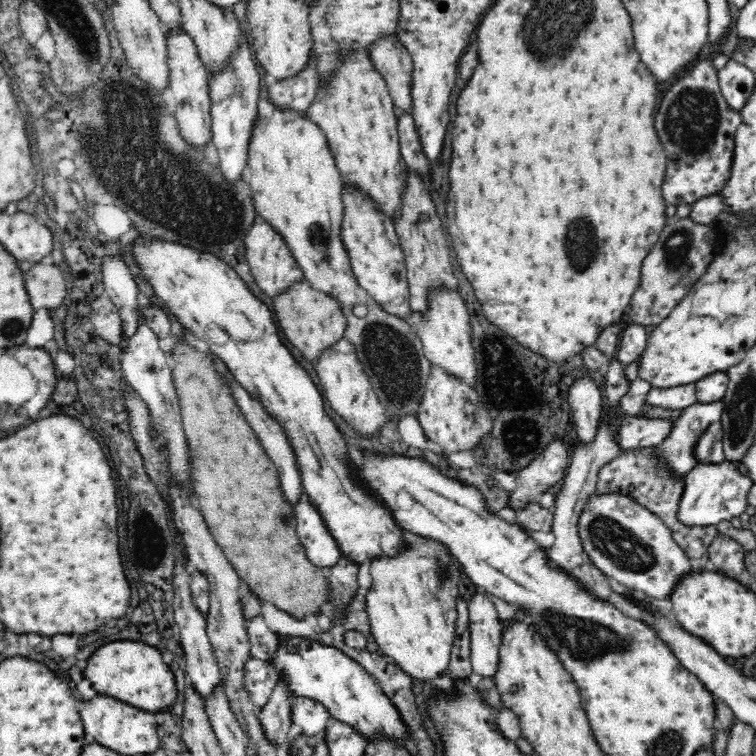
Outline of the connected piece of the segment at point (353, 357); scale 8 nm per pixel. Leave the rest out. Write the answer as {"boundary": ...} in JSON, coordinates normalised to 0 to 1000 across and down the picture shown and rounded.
{"boundary":[[[456,446],[450,447],[442,458],[423,466],[417,488],[426,509],[426,519],[443,546],[455,553],[456,558],[464,558],[476,577],[497,577],[500,569],[511,561],[513,550],[504,532],[500,532],[495,509],[491,508],[487,496],[481,495],[468,456],[456,450]]]}

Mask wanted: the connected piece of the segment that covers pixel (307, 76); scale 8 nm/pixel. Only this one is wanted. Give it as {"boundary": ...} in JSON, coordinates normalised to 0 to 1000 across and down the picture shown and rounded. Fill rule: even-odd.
{"boundary":[[[413,66],[407,77],[407,87],[399,95],[394,95],[386,103],[366,106],[353,119],[357,136],[370,146],[390,146],[390,148],[406,151],[422,116],[419,82]]]}

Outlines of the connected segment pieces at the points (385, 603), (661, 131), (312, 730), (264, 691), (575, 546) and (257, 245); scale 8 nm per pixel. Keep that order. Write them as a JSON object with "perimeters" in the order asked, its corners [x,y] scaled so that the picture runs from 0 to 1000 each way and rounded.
{"perimeters":[[[[573,712],[540,717],[526,735],[505,735],[489,743],[492,776],[485,811],[497,854],[545,899],[571,905],[594,882],[604,827],[603,795],[611,770],[611,745],[595,726]]],[[[926,74],[896,101],[873,135],[865,164],[884,206],[884,233],[876,243],[881,267],[914,271],[952,254],[963,243],[971,214],[971,177],[981,165],[981,152],[970,146],[954,124],[942,79]]],[[[405,921],[389,926],[385,942],[388,960],[397,960],[399,970],[407,974],[427,971],[437,948],[431,935],[419,926]]],[[[328,870],[323,878],[323,910],[331,917],[333,930],[344,939],[356,926],[365,903],[368,886],[357,873]]],[[[819,528],[816,529],[816,537],[813,541],[807,541],[804,538],[803,530],[799,532],[798,538],[798,552],[795,556],[795,562],[791,565],[791,571],[788,573],[788,579],[780,589],[770,589],[765,591],[759,591],[759,595],[755,595],[755,606],[753,611],[753,619],[750,620],[750,626],[747,627],[747,634],[743,636],[741,643],[735,649],[734,667],[730,669],[731,677],[731,696],[730,704],[733,705],[733,722],[725,728],[725,742],[728,742],[728,747],[735,747],[735,750],[743,753],[743,755],[749,755],[751,761],[757,761],[758,765],[771,776],[774,780],[778,780],[782,786],[796,792],[799,796],[806,796],[811,799],[815,804],[821,808],[827,808],[829,806],[829,799],[825,792],[823,792],[821,786],[817,783],[812,783],[807,776],[804,763],[788,749],[783,746],[780,737],[772,729],[772,724],[770,724],[770,718],[767,717],[767,710],[765,710],[765,688],[775,671],[775,664],[778,664],[778,659],[780,659],[780,653],[786,653],[788,648],[788,640],[791,640],[791,627],[794,624],[794,619],[802,615],[802,612],[807,611],[807,608],[812,608],[812,606],[817,606],[821,601],[821,591],[817,586],[817,562],[815,562],[815,550],[827,550],[825,544],[823,544],[823,538],[817,534]]],[[[343,286],[336,288],[336,296],[325,307],[324,337],[337,374],[348,384],[352,392],[360,396],[365,394],[370,386],[381,384],[384,378],[394,376],[402,368],[402,361],[394,352],[389,339],[386,339],[378,319]]]]}

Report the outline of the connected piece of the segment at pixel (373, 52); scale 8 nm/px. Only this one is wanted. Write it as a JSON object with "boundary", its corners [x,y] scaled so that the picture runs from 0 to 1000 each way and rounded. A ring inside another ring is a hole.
{"boundary":[[[526,45],[508,46],[495,58],[489,58],[487,73],[511,107],[521,140],[533,151],[542,149],[546,79],[538,63],[526,52]]]}

